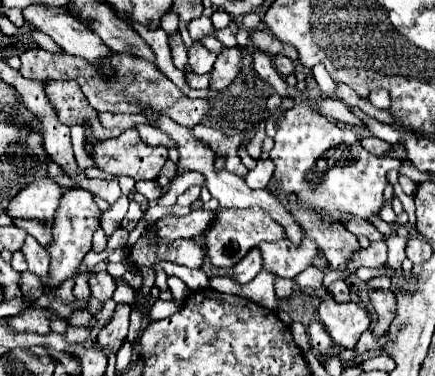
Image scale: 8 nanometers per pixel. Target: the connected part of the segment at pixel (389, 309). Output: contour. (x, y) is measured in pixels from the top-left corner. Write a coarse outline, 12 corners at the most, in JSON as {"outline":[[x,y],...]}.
{"outline":[[371,289],[377,313],[373,331],[381,335],[397,315],[393,291]]}

